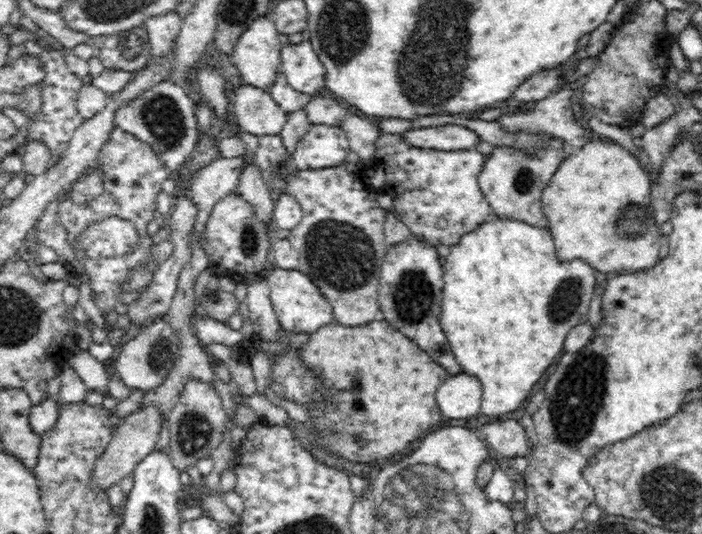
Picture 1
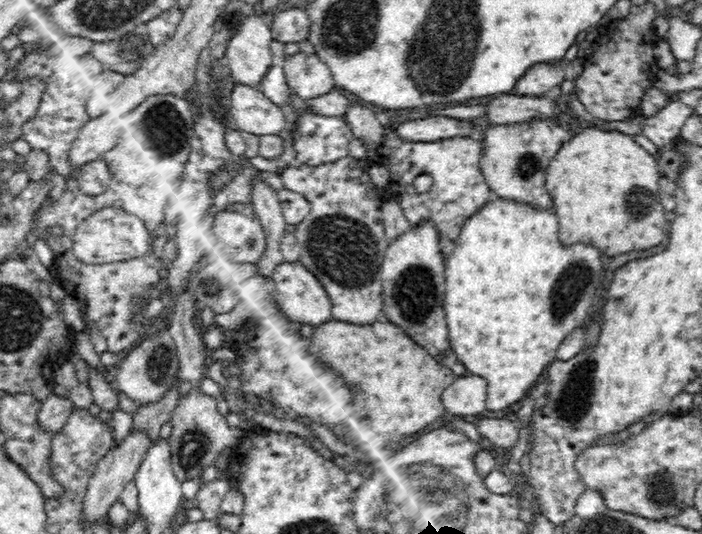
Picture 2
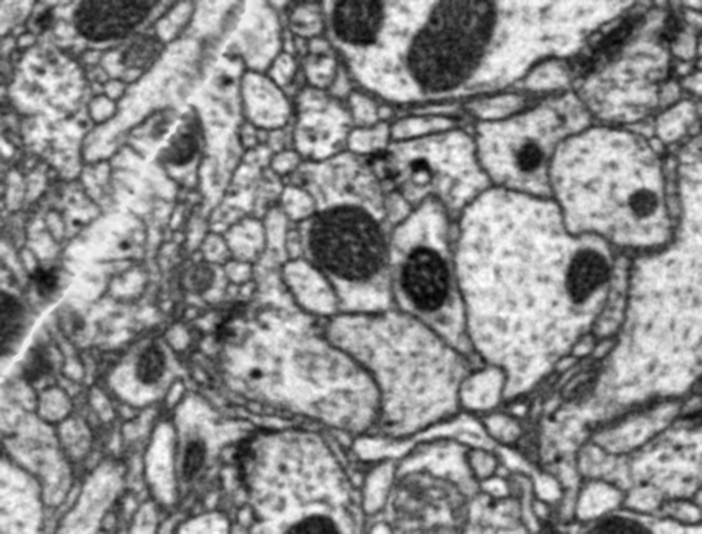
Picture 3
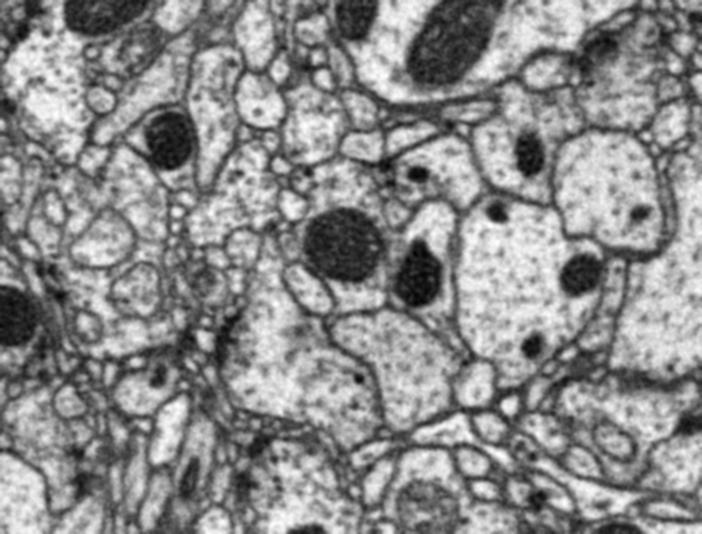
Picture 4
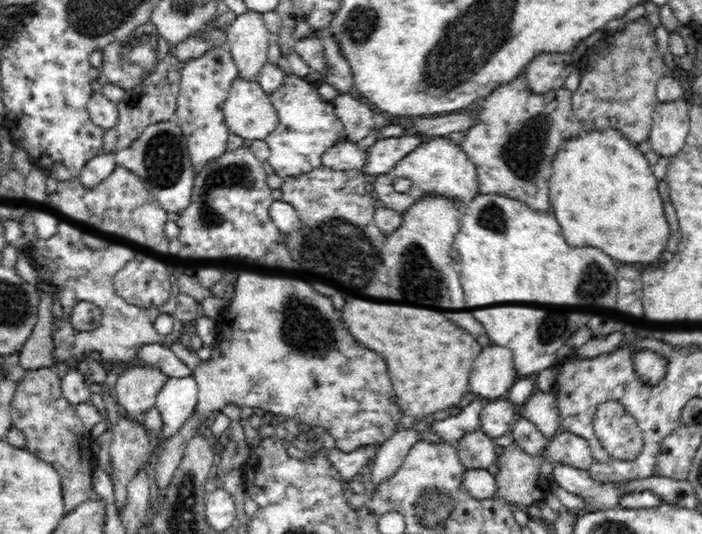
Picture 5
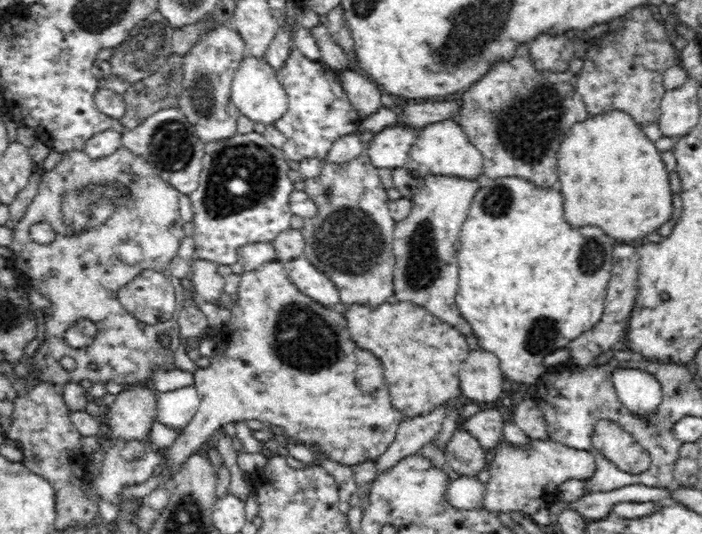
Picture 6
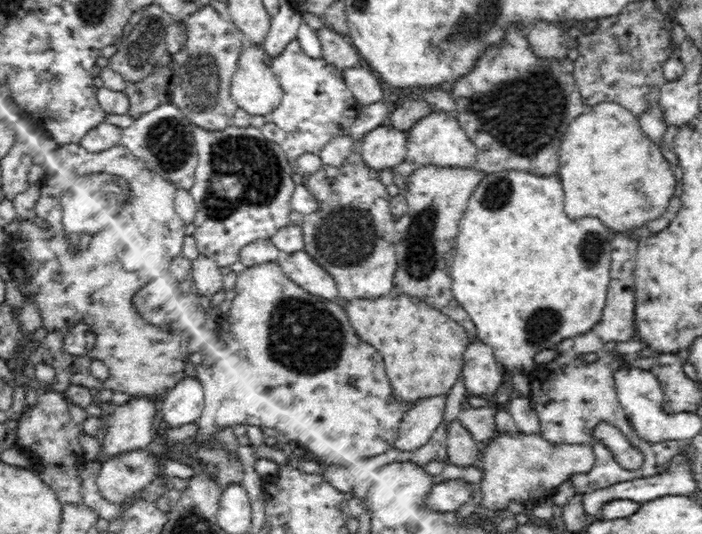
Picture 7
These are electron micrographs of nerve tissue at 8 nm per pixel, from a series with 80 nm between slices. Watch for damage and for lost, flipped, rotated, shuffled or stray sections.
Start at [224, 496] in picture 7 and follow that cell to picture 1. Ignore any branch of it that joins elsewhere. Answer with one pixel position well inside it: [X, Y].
[201, 533]

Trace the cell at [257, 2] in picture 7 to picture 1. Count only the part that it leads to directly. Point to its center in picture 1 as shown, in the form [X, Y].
[258, 53]

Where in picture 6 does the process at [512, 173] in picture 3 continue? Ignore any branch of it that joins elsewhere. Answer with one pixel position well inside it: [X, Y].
[517, 116]

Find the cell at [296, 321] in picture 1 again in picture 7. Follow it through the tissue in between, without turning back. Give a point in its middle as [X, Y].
[301, 268]

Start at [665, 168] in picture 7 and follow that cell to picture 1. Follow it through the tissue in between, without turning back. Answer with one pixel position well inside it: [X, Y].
[585, 202]

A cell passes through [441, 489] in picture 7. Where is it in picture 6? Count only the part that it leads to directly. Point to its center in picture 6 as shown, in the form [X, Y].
[466, 493]

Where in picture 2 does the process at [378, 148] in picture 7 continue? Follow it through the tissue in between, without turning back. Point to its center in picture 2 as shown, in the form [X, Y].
[442, 127]

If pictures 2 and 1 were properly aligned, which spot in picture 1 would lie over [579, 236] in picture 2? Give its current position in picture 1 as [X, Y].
[576, 246]

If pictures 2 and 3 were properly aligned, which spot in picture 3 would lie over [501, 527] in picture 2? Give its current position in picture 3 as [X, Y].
[504, 531]

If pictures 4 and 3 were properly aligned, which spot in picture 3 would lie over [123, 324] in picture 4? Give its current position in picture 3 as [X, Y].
[115, 319]

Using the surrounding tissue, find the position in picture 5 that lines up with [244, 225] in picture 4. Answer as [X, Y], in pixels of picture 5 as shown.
[233, 243]

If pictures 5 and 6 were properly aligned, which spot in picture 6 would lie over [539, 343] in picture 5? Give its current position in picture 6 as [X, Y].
[523, 357]

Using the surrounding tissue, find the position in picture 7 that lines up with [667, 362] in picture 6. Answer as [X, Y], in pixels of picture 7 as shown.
[664, 359]

